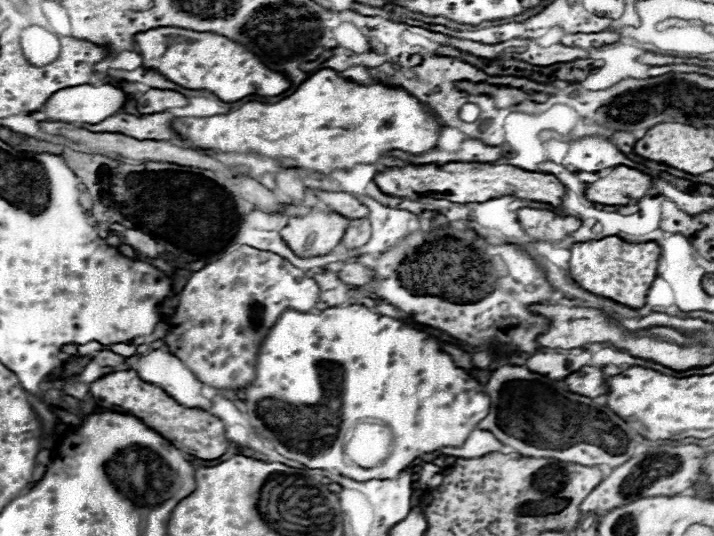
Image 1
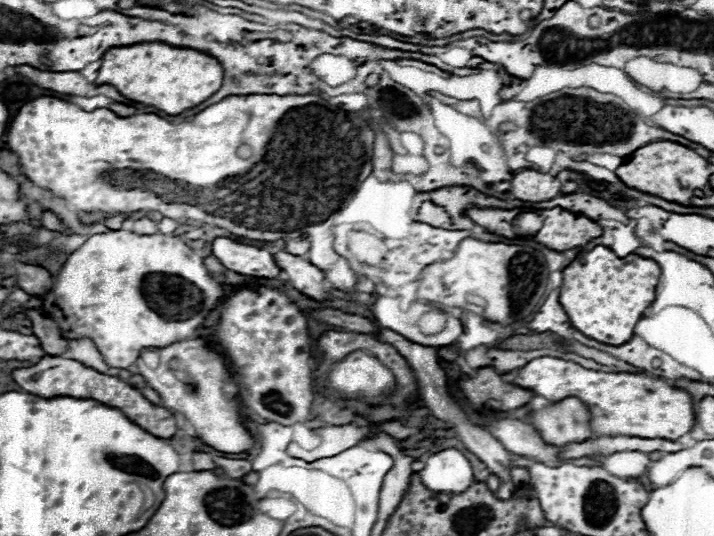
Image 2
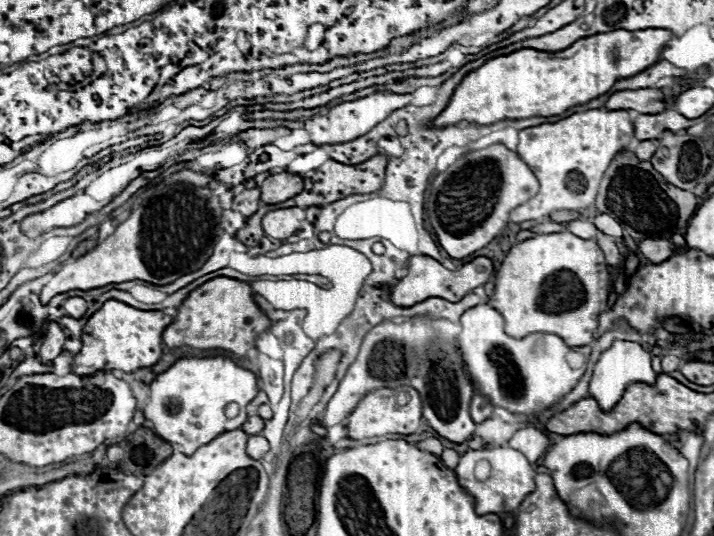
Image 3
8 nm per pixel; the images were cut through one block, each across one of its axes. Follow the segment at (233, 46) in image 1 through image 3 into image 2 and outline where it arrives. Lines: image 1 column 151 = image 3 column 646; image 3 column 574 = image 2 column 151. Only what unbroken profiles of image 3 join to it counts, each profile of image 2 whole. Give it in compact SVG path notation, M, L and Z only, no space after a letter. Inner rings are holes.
M140 42L110 48L102 58L102 66L94 84L112 84L128 100L154 106L174 116L210 98L222 86L222 78L222 64L206 52L176 48L164 42Z

